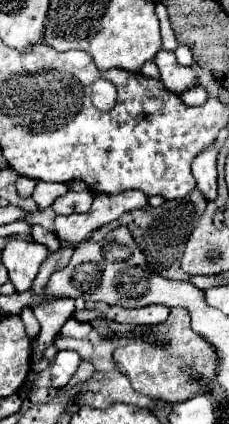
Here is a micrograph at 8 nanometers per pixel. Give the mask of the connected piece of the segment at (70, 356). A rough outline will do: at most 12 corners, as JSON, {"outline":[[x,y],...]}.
{"outline":[[58,351],[52,387],[64,387],[82,359],[76,351]]}

